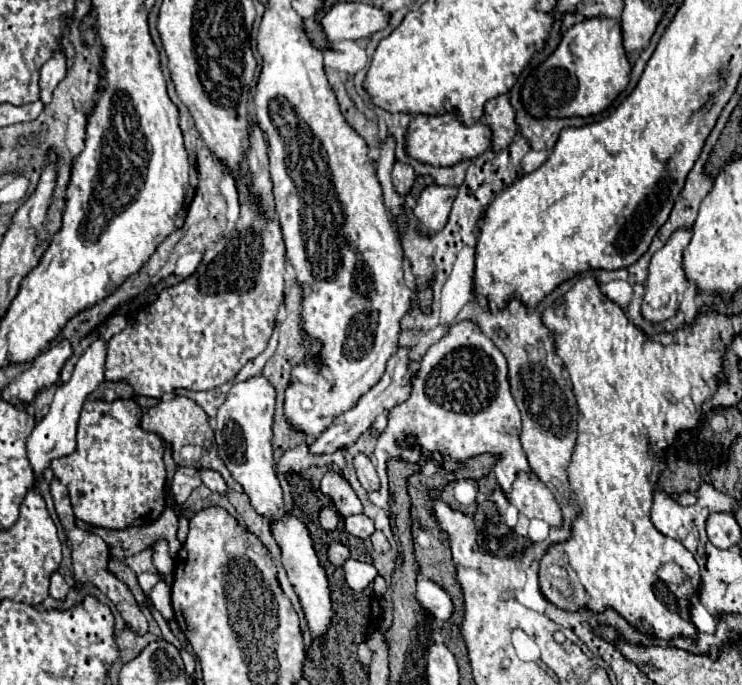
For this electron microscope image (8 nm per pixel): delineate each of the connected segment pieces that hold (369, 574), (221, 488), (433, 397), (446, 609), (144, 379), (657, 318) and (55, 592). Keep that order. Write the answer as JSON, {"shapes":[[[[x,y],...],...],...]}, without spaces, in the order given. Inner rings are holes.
{"shapes":[[[[347,560],[343,564],[343,570],[345,570],[345,580],[353,590],[365,590],[379,576],[379,570],[373,564],[363,564],[355,560]]],[[[199,468],[199,476],[203,480],[203,484],[213,490],[213,492],[219,492],[219,494],[227,494],[227,484],[225,480],[221,478],[219,472],[211,470],[211,468]]],[[[463,320],[449,326],[447,334],[433,344],[421,360],[413,376],[411,396],[389,412],[387,430],[379,436],[375,458],[380,479],[379,491],[369,493],[369,499],[380,508],[389,508],[389,483],[385,466],[389,458],[421,462],[425,456],[439,450],[455,460],[467,460],[479,454],[501,456],[509,440],[519,440],[521,412],[509,392],[507,362],[501,350],[479,330],[477,322]],[[405,436],[415,436],[421,452],[407,450],[397,444]]],[[[423,576],[417,578],[415,598],[437,620],[447,620],[453,612],[453,604],[451,604],[451,598],[447,596],[447,592]]],[[[253,124],[253,134],[251,134],[251,150],[247,152],[247,160],[249,160],[249,192],[247,196],[243,196],[241,200],[241,214],[239,220],[235,224],[233,232],[227,232],[219,242],[215,242],[211,248],[205,250],[205,258],[201,260],[201,264],[197,266],[197,270],[183,280],[177,286],[165,288],[159,298],[147,306],[145,310],[141,310],[137,316],[133,316],[127,324],[127,328],[119,334],[115,334],[107,346],[107,362],[105,362],[105,378],[111,382],[127,382],[133,386],[133,398],[137,396],[151,396],[151,398],[161,398],[165,392],[173,392],[175,388],[187,388],[187,390],[211,390],[217,388],[229,380],[235,378],[235,374],[245,366],[245,362],[249,362],[251,358],[255,358],[257,354],[261,354],[271,338],[271,332],[275,328],[275,316],[277,316],[277,308],[283,302],[283,288],[285,288],[285,242],[283,242],[283,232],[281,232],[281,224],[279,224],[279,216],[277,216],[277,208],[273,202],[273,184],[271,184],[271,176],[269,176],[269,160],[267,160],[267,146],[263,140],[263,134],[259,130],[257,124]]],[[[679,228],[671,234],[667,244],[661,250],[657,250],[651,258],[649,278],[647,278],[647,286],[645,286],[645,298],[641,304],[643,316],[651,322],[663,322],[663,320],[675,316],[675,312],[679,308],[679,302],[685,292],[685,284],[687,284],[687,276],[683,270],[683,250],[689,244],[689,240],[691,240],[691,228]]],[[[55,572],[55,574],[53,574],[53,578],[51,578],[51,588],[49,588],[49,594],[51,594],[55,600],[65,600],[67,592],[69,592],[69,586],[65,584],[63,576],[61,576],[59,572]]]]}

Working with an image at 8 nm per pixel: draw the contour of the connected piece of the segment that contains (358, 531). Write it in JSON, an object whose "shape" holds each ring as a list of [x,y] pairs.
{"shape":[[[357,514],[357,516],[349,516],[345,518],[345,530],[357,538],[363,538],[367,540],[375,528],[373,528],[373,522],[365,516],[365,514]]]}

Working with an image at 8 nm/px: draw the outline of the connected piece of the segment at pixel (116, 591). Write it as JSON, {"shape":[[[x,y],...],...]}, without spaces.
{"shape":[[[53,480],[53,484],[51,484],[51,496],[53,496],[53,502],[55,502],[57,516],[59,516],[61,524],[63,524],[63,528],[65,528],[67,538],[69,538],[71,548],[73,548],[73,574],[75,574],[77,586],[89,586],[89,584],[97,586],[97,588],[117,606],[121,618],[131,626],[131,630],[133,630],[135,634],[139,634],[139,636],[147,634],[147,620],[145,620],[143,612],[139,610],[139,606],[137,606],[137,602],[135,602],[131,590],[127,588],[127,584],[123,584],[123,582],[107,568],[107,566],[109,566],[109,558],[111,558],[111,556],[109,556],[109,546],[107,546],[107,544],[103,542],[103,538],[97,536],[95,532],[77,526],[77,518],[75,518],[75,514],[73,514],[73,506],[71,506],[71,500],[69,500],[69,492],[67,492],[67,488],[65,488],[59,480]]]}

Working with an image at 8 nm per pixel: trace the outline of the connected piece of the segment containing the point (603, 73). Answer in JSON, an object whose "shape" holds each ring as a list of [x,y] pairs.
{"shape":[[[587,18],[563,34],[557,50],[537,66],[523,84],[523,104],[529,114],[541,118],[591,116],[603,112],[629,84],[631,60],[621,40],[621,24],[615,18]]]}

